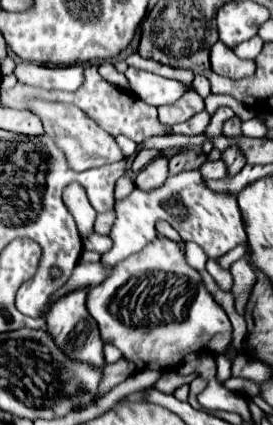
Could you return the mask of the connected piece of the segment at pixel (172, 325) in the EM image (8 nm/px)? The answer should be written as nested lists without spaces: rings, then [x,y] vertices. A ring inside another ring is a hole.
[[[157,237],[139,253],[129,255],[113,267],[113,273],[97,287],[87,291],[87,311],[97,321],[101,339],[121,349],[127,361],[133,361],[139,371],[143,369],[175,369],[187,353],[211,351],[229,353],[231,321],[223,307],[205,289],[201,275],[187,265],[185,255],[177,243],[167,237]]]

